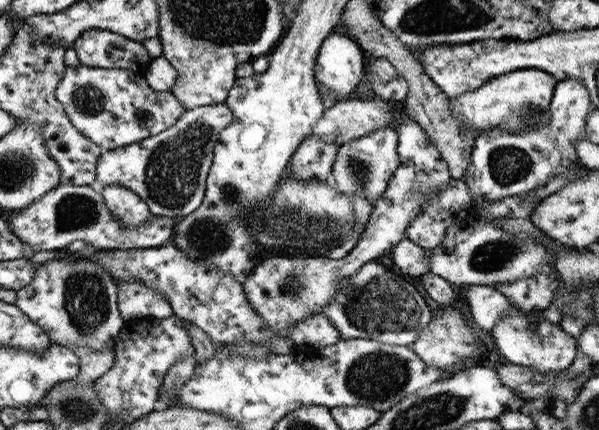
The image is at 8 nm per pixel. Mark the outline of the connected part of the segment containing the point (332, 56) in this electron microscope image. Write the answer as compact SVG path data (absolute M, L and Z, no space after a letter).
M338 30L329 34L321 43L314 66L319 92L333 95L336 98L335 102L347 100L365 76L366 57L365 51L351 36Z

